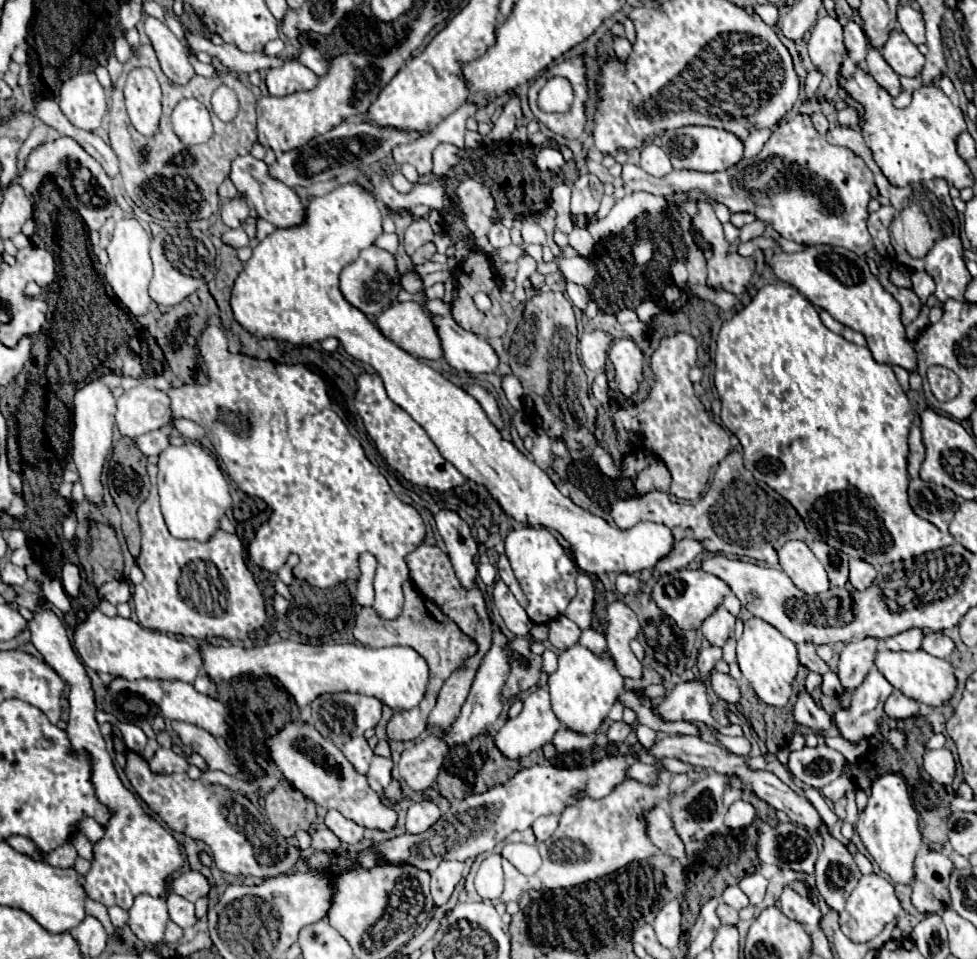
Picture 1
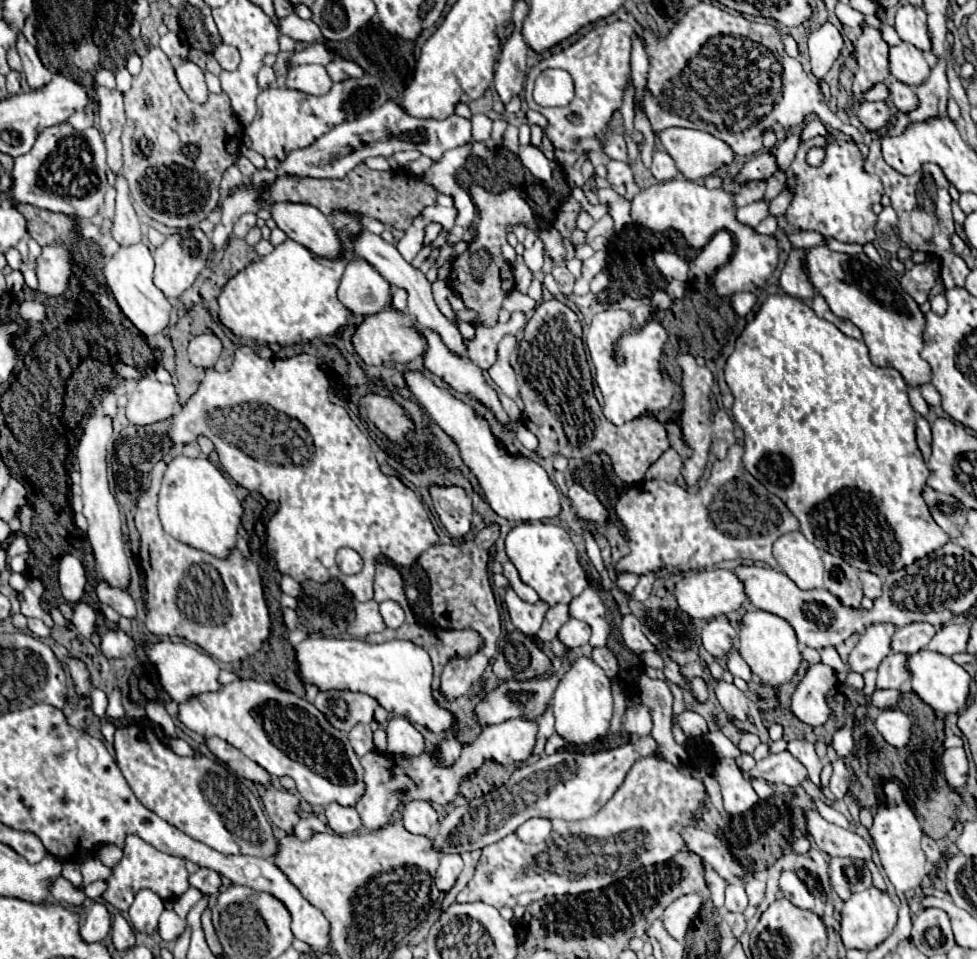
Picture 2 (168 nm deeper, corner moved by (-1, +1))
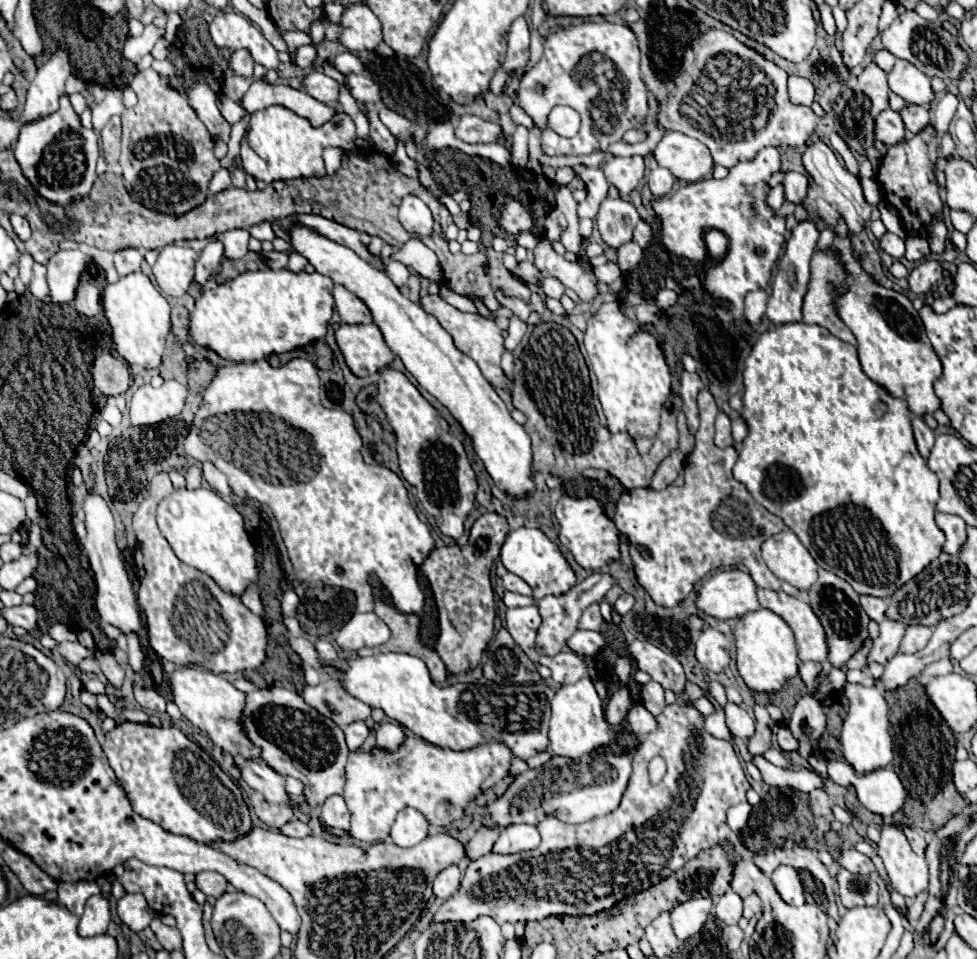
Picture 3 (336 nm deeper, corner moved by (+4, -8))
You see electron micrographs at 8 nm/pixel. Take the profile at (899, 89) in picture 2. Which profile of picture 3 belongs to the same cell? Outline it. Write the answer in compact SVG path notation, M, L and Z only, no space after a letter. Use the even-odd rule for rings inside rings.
M912 103L904 105L900 111L900 117L902 117L906 129L912 133L920 133L926 125L930 125L930 113L922 105L912 105Z

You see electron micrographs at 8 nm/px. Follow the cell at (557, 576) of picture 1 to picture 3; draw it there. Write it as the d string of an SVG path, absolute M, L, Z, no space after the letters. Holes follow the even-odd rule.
M520 527L516 531L510 531L504 545L501 547L500 557L502 557L504 567L510 573L518 575L520 579L524 579L532 587L536 601L540 601L546 595L560 597L560 595L568 593L568 589L572 589L576 585L576 573L572 571L570 563L560 553L558 545L554 545L540 529Z

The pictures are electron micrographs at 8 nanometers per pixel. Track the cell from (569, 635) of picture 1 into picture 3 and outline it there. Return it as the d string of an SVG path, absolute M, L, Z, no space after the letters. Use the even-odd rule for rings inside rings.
M576 631L568 641L566 645L578 653L578 655L598 655L600 649L604 647L604 637L596 631Z

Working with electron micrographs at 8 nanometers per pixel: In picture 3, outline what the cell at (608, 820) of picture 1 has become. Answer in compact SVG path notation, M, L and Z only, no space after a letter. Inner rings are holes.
M688 683L678 695L678 701L664 707L656 717L658 729L634 753L634 771L618 809L580 825L546 817L538 823L542 843L534 851L514 855L488 853L472 861L458 893L444 901L434 921L470 923L480 915L488 915L496 923L516 923L544 919L548 915L594 915L610 909L630 893L660 883L696 857L696 853L714 847L718 843L718 825L726 819L726 809L746 801L750 783L732 743L708 735L704 731L704 717L694 707L680 705L686 699L698 699L702 695L698 685ZM654 755L668 759L668 773L658 785L648 781L648 761ZM684 789L696 789L698 795L692 801L692 809L684 809L680 831L676 835L656 835L660 833L660 825L664 825L658 819L660 813L670 809L684 795Z

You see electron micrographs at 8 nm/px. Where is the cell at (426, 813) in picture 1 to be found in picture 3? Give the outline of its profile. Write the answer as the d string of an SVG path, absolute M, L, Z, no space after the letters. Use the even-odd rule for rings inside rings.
M406 807L398 813L390 837L398 847L412 847L428 835L428 827L430 823L424 819L424 815L418 809Z

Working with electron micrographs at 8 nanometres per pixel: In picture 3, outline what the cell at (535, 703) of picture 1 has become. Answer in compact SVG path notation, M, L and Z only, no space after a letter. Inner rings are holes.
M406 737L406 743L390 753L372 749L370 753L350 753L346 765L344 801L352 815L350 835L364 843L386 841L396 813L404 807L418 809L430 825L445 828L464 815L466 805L478 791L490 789L510 773L514 755L508 745L484 743L466 751L436 747L420 737Z

